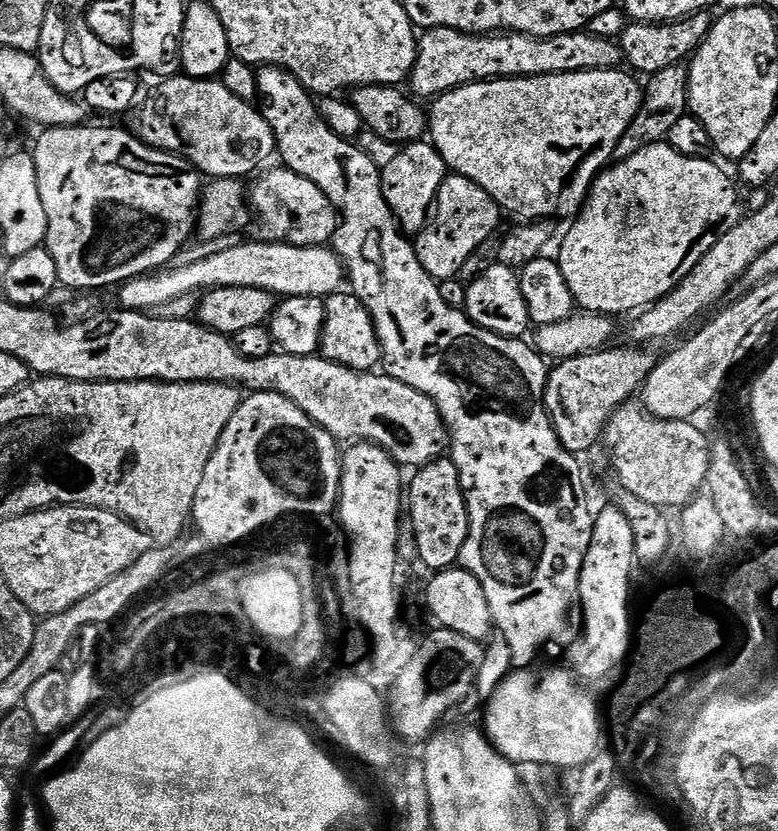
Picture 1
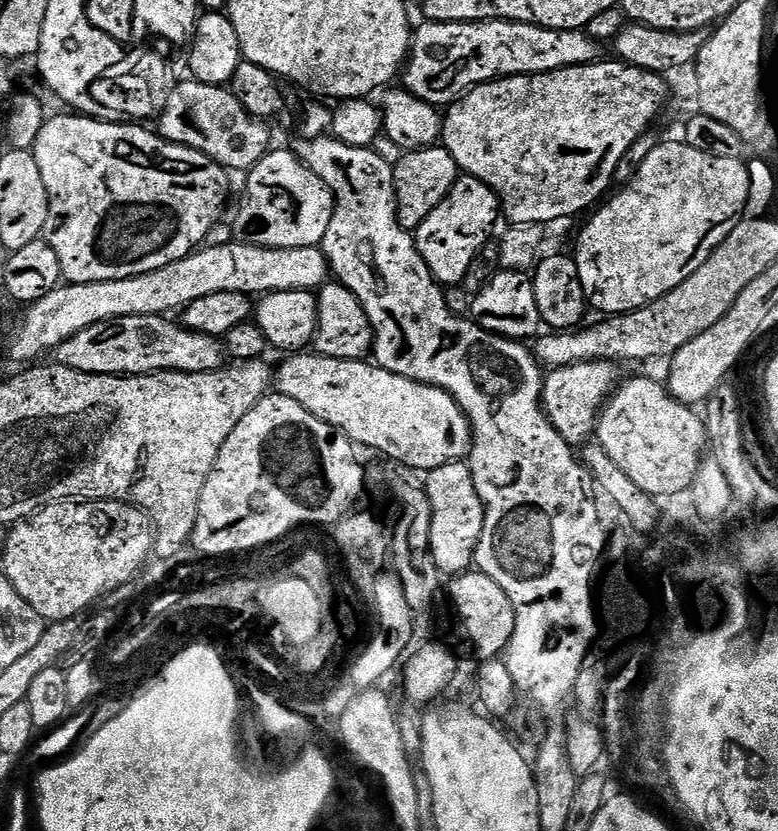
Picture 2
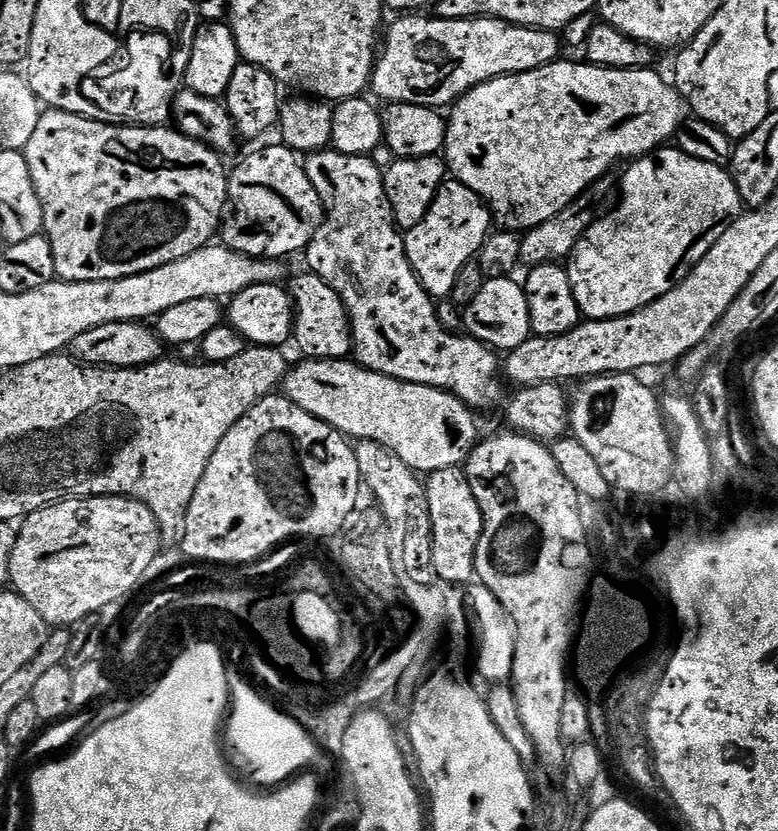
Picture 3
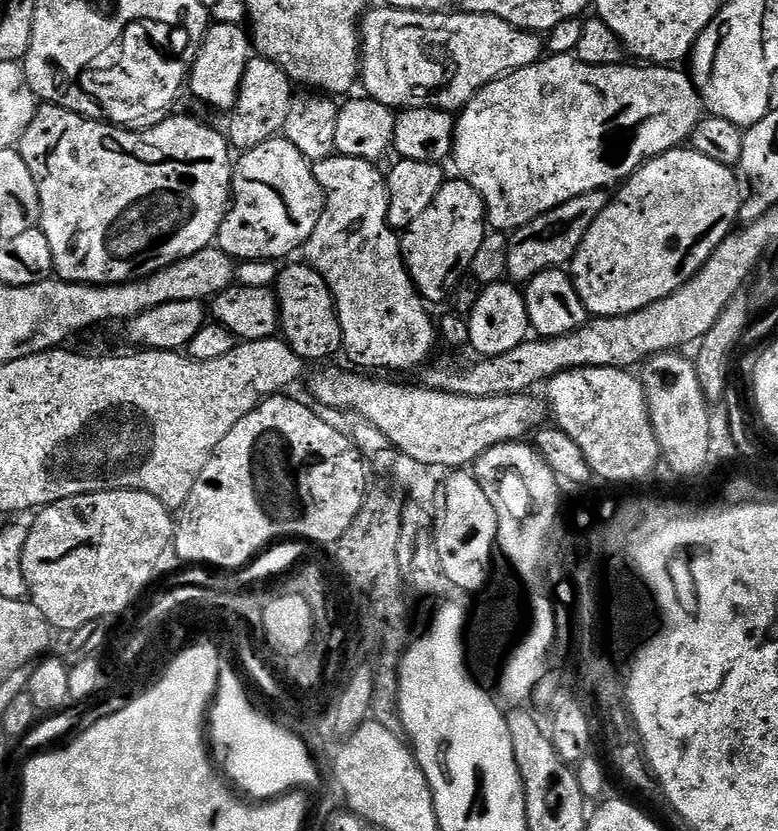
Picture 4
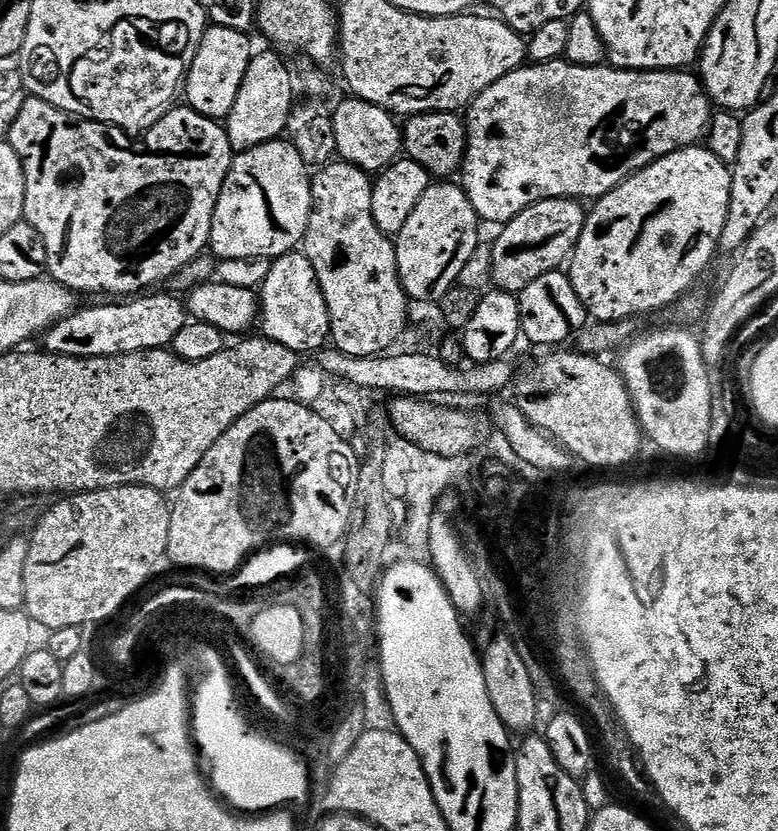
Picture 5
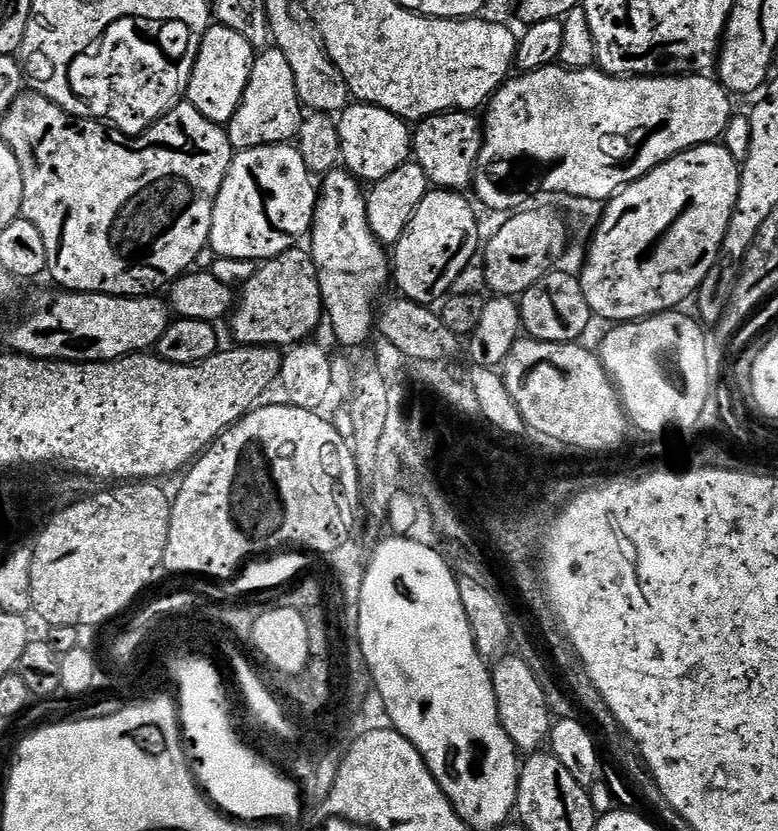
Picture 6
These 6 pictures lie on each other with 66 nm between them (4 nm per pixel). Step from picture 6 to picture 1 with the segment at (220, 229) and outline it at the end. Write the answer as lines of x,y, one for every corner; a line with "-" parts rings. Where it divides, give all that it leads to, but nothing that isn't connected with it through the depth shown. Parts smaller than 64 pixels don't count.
271,168
261,171
250,184
250,207
254,213
251,235
257,240
293,244
299,248
327,245
338,225
338,213
330,198
326,198
326,194
322,194
314,182
294,174
289,168

